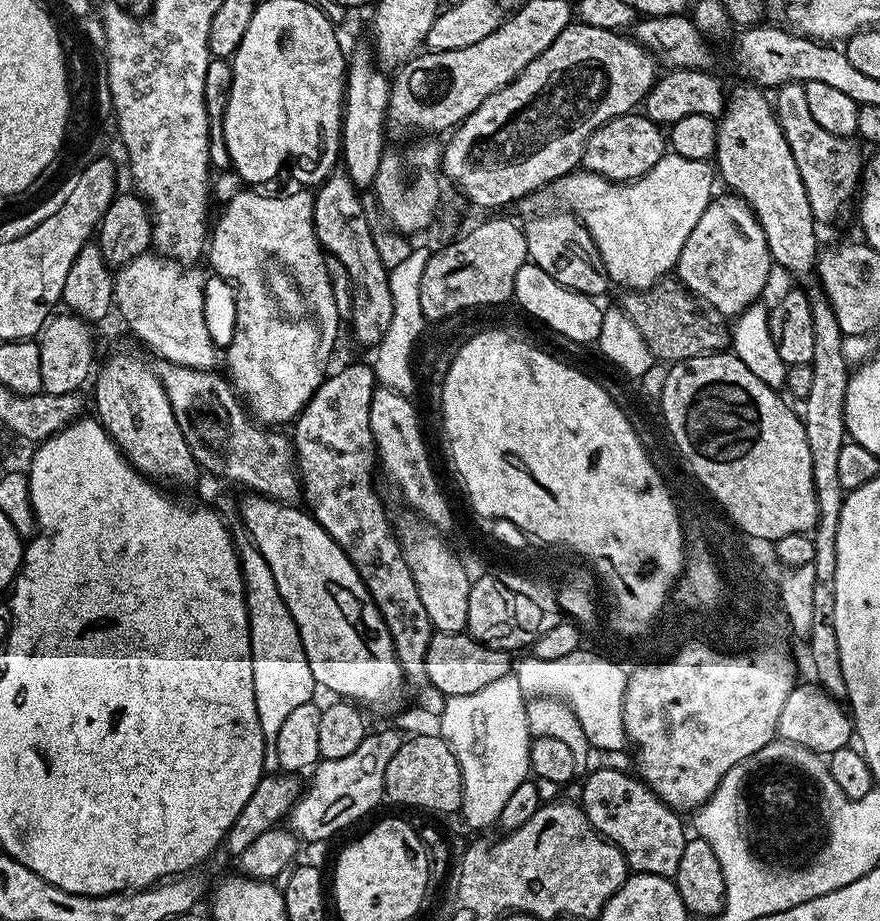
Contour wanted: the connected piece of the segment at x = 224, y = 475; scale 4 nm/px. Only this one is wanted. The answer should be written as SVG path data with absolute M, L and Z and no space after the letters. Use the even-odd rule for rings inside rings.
M167 362L155 365L158 378L166 390L166 394L172 403L174 418L178 418L178 430L186 438L190 450L194 454L197 465L232 484L241 484L248 488L249 493L258 496L268 496L272 500L292 502L301 495L302 485L296 467L296 451L293 441L283 436L283 431L269 430L265 425L257 422L244 407L236 389L219 371L207 368L191 368L190 366L178 366Z

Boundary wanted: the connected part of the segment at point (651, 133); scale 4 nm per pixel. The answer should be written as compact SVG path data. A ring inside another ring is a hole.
M643 114L619 116L595 128L584 147L583 167L607 180L637 180L666 155L666 132Z

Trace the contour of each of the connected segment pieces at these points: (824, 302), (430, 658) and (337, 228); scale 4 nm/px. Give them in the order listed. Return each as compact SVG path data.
M823 290L808 292L810 314L814 318L814 358L811 366L814 378L811 379L810 394L802 400L802 419L806 430L806 443L810 446L810 458L814 467L816 501L819 506L819 518L812 537L815 542L815 580L813 593L813 625L808 635L810 642L810 660L816 674L815 681L836 699L845 699L848 695L845 678L842 674L841 655L838 654L837 631L834 630L833 614L835 583L837 573L837 528L841 518L841 506L844 504L845 490L838 479L838 459L842 446L846 443L848 427L844 421L844 399L850 375L850 365L842 354L844 331L834 318L834 310Z
M433 631L425 656L426 678L445 698L472 694L513 671L514 660L508 656L511 655L505 649L488 648L464 632Z
M337 166L332 169L332 174L327 176L315 189L312 205L314 206L314 230L320 240L320 246L325 253L333 255L346 266L349 272L349 284L352 291L353 306L350 324L352 324L352 336L360 344L376 346L383 335L386 334L393 313L393 299L390 294L390 282L388 281L389 270L382 264L378 256L377 247L374 244L374 234L371 233L370 223L363 213L361 193L350 182L348 173L343 167Z

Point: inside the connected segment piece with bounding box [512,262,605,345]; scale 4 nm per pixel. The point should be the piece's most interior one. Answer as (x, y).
(578, 318)

